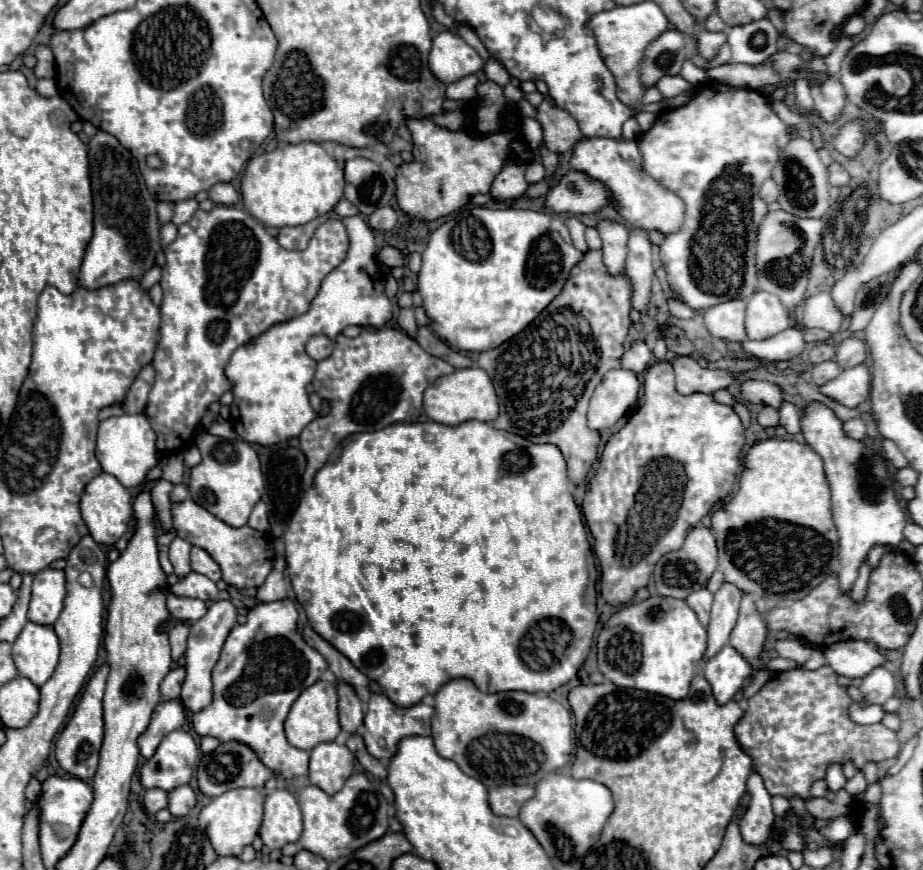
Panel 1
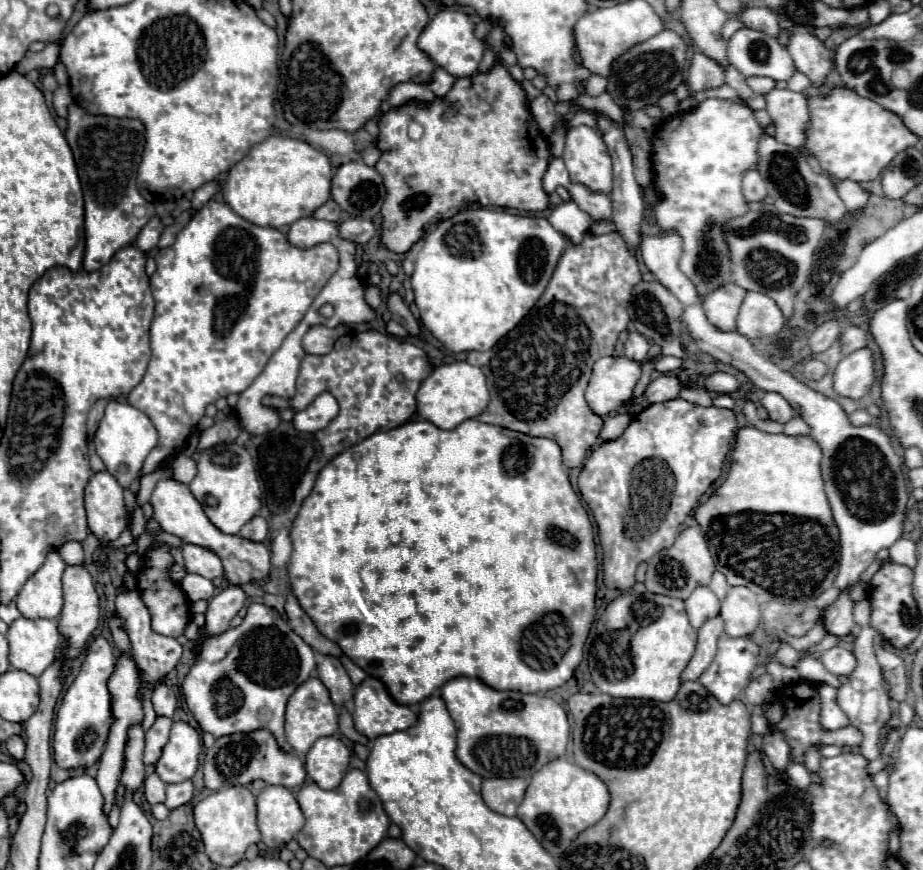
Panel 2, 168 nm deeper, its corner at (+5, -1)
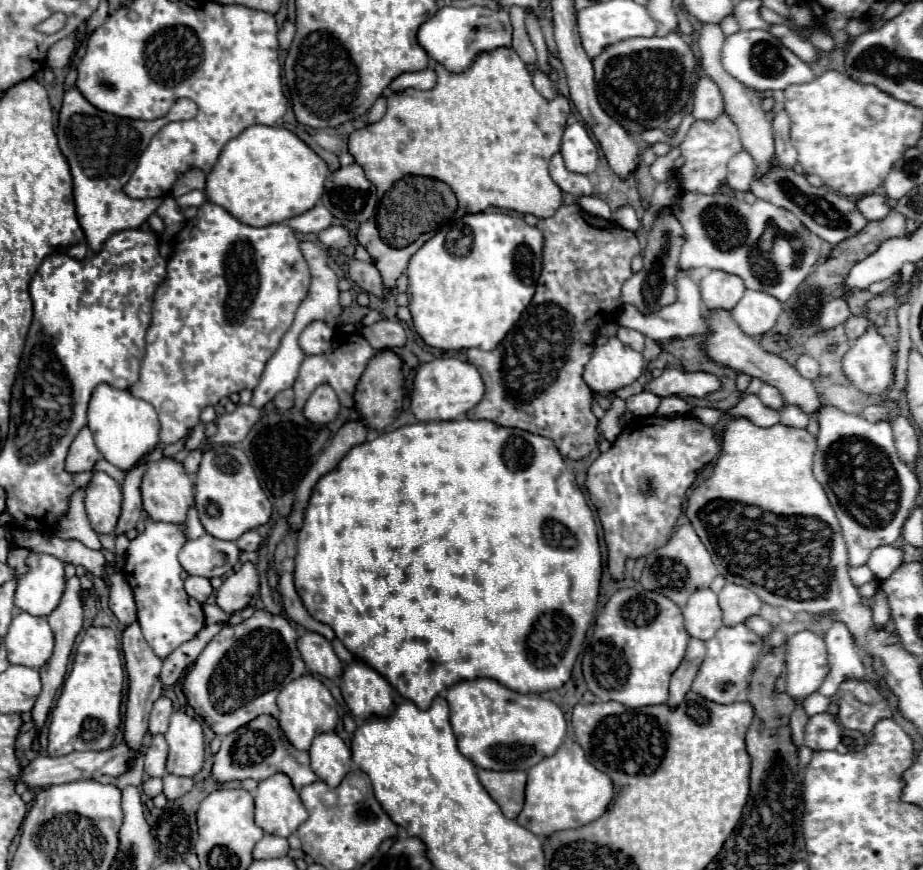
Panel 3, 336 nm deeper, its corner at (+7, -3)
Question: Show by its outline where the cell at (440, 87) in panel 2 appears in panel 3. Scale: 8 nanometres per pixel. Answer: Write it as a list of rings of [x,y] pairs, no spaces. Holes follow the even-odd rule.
[[[425,68],[421,72],[405,72],[397,76],[389,88],[395,92],[407,90],[407,88],[417,88],[417,90],[431,90],[437,84],[437,74],[433,68]]]

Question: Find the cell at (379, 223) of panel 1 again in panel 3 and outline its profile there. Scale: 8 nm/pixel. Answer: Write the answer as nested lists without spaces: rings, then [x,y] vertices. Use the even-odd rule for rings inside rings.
[[[329,226],[323,232],[317,234],[319,242],[323,242],[325,248],[331,250],[345,250],[351,246],[351,232],[345,226]]]

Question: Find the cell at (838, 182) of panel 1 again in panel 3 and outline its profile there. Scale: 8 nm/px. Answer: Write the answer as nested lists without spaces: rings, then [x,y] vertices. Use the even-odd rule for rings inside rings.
[[[867,194],[867,196],[863,196],[863,198],[857,198],[855,204],[857,204],[857,210],[859,210],[867,220],[879,220],[879,218],[883,218],[883,216],[889,212],[889,208],[891,208],[891,204],[887,202],[887,198],[881,196],[881,194]]]

